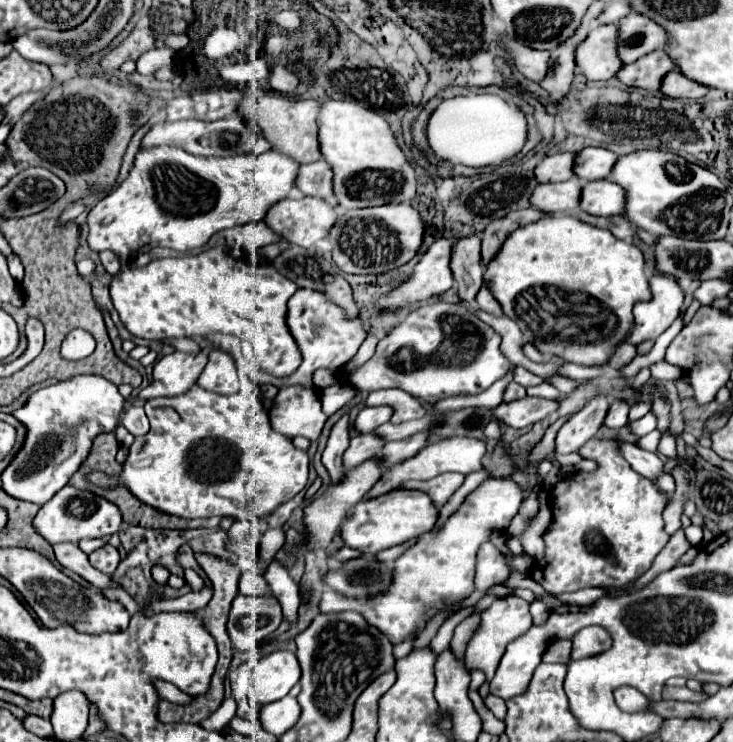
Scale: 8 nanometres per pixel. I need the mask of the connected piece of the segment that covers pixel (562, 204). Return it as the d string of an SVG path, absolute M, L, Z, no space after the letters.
M577 176L559 184L539 184L533 190L531 204L549 214L569 214L579 208L581 190L583 180Z

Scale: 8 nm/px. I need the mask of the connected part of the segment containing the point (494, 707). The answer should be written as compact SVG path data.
M489 694L485 700L485 706L495 714L495 718L499 718L499 720L503 720L505 718L505 712L507 712L507 708L505 708L505 700L503 698L499 698L499 696L493 696L493 694Z

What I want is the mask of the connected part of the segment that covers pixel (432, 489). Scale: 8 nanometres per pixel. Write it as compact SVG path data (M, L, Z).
M449 472L428 481L407 481L407 484L403 484L403 488L417 488L427 492L433 498L435 506L441 508L447 502L447 498L463 484L463 480L465 480L463 474Z

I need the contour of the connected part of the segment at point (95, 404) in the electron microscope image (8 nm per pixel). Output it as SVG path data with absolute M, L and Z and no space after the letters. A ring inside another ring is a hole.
M79 374L31 394L27 404L13 412L13 416L27 426L27 438L15 460L1 474L3 490L17 500L33 502L39 506L45 504L57 490L67 484L71 474L81 466L81 462L89 454L91 438L101 432L113 432L117 428L123 406L125 398L119 394L117 386L97 374ZM55 416L65 418L65 434L73 438L73 452L63 452L61 438L55 438L59 434L53 424ZM53 442L57 442L57 452L53 452Z

